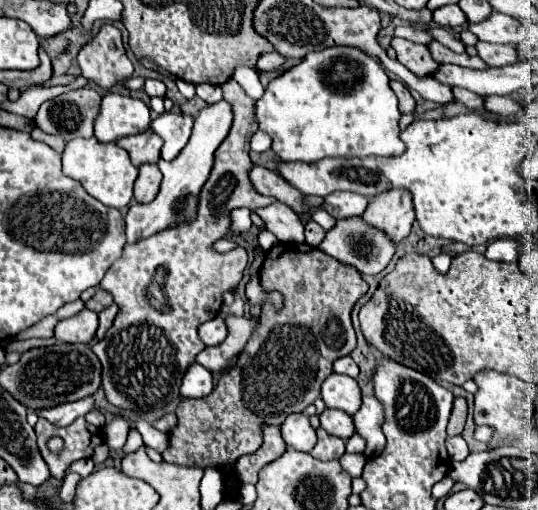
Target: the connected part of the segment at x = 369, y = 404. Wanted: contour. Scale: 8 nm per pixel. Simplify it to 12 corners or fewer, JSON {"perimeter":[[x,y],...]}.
{"perimeter":[[364,396],[354,418],[356,434],[366,440],[368,458],[384,450],[384,410]]}

